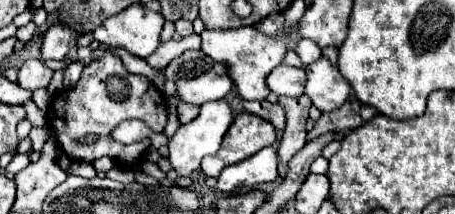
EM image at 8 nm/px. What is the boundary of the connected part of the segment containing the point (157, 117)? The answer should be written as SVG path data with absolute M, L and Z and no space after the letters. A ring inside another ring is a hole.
M105 54L101 58L95 58L91 64L87 64L79 82L71 90L57 94L47 108L47 122L57 142L61 144L63 152L73 160L85 160L85 162L93 162L97 158L109 156L115 162L119 162L119 166L137 164L143 152L151 146L151 140L141 140L137 144L121 144L109 136L119 122L131 118L143 120L153 132L163 132L167 124L165 96L145 76L129 74L121 58L115 54ZM87 134L99 136L97 142L89 146L79 144L77 140Z

